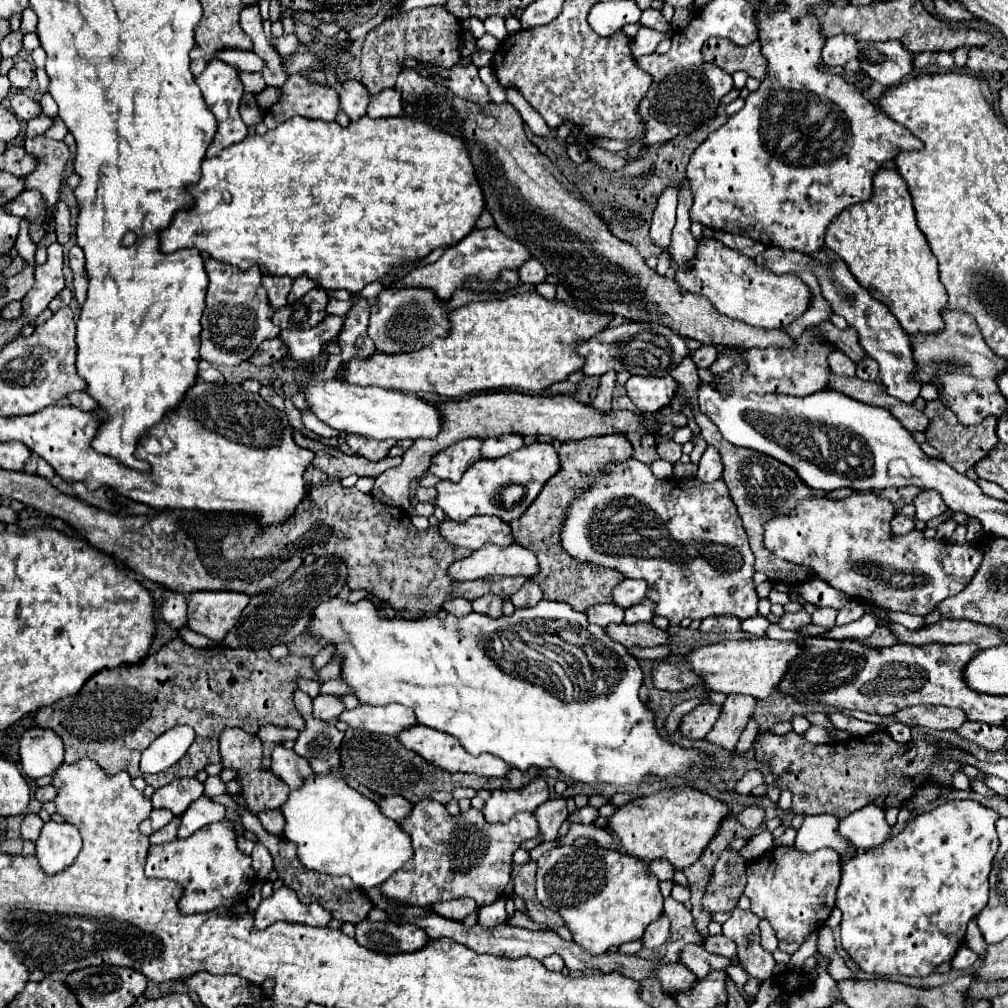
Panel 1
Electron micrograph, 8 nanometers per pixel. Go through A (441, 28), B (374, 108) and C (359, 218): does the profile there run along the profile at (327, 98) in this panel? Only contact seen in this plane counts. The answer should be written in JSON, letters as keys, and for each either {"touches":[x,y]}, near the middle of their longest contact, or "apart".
{"A":"apart","B":"apart","C":{"touches":[302,117]}}

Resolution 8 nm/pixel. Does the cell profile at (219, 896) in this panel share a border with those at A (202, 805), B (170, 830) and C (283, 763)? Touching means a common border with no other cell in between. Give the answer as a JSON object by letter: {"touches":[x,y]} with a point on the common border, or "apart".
{"A":{"touches":[200,828]},"B":{"touches":[163,842]},"C":"apart"}

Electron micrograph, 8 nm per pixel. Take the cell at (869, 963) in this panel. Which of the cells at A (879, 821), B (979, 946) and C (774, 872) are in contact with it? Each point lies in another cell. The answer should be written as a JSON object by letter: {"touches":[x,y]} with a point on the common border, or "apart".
{"A":{"touches":[875,845]},"B":{"touches":[966,929]},"C":{"touches":[838,884]}}

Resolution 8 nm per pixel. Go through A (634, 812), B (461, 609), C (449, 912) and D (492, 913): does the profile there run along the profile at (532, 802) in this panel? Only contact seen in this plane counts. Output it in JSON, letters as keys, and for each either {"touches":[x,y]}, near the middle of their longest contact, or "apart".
{"A":"apart","B":"apart","C":"apart","D":"apart"}

